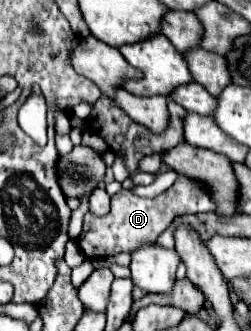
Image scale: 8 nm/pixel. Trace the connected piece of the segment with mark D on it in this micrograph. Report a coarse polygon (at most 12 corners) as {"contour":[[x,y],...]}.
{"contour":[[178,174],[156,198],[120,190],[106,216],[84,216],[86,258],[132,252],[176,216],[214,212],[208,190]]}

